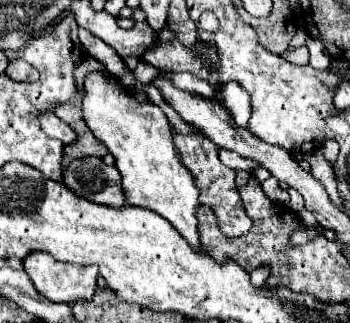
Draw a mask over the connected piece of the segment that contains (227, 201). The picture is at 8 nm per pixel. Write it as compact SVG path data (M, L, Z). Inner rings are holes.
M171 128L171 136L175 142L175 148L179 150L179 154L183 156L183 164L195 172L195 182L199 182L199 190L201 190L201 198L205 206L211 206L219 218L219 228L223 230L223 234L227 236L243 236L251 230L251 218L247 216L241 196L237 192L235 186L235 176L237 172L227 168L221 160L219 160L219 146L215 142L211 142L209 138L201 136L201 134L179 134Z

